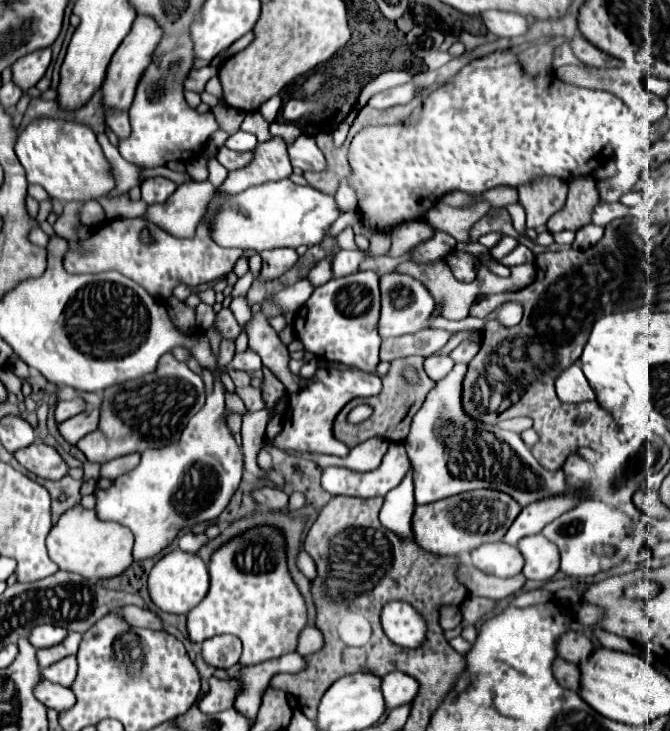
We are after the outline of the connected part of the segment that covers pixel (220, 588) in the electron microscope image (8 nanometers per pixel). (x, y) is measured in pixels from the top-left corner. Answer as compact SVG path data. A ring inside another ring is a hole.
M258 525L232 537L212 553L208 569L210 591L204 601L188 613L186 621L188 639L194 647L200 647L214 635L236 635L244 645L242 665L258 665L296 651L298 637L308 625L308 609L288 571L282 529Z

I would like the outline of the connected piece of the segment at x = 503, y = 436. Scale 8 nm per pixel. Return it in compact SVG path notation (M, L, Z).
M468 363L454 365L454 377L438 381L418 415L412 419L412 429L404 445L414 467L416 505L434 503L474 489L496 489L508 493L516 503L520 503L520 507L572 493L564 471L542 467L518 433L474 421L462 411L460 391L466 369Z

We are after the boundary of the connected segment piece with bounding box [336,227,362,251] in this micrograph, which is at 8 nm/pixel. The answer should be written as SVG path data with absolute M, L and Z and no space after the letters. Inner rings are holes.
M347 227L342 231L336 238L338 239L338 245L340 245L340 249L353 249L362 251L355 243L354 240L355 234L351 227Z

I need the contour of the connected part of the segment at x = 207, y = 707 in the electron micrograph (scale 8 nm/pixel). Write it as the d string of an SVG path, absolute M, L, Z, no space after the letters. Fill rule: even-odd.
M210 677L210 691L208 695L200 701L200 711L202 713L214 713L214 711L224 711L234 705L234 697L238 691L238 681L220 681L216 677Z

